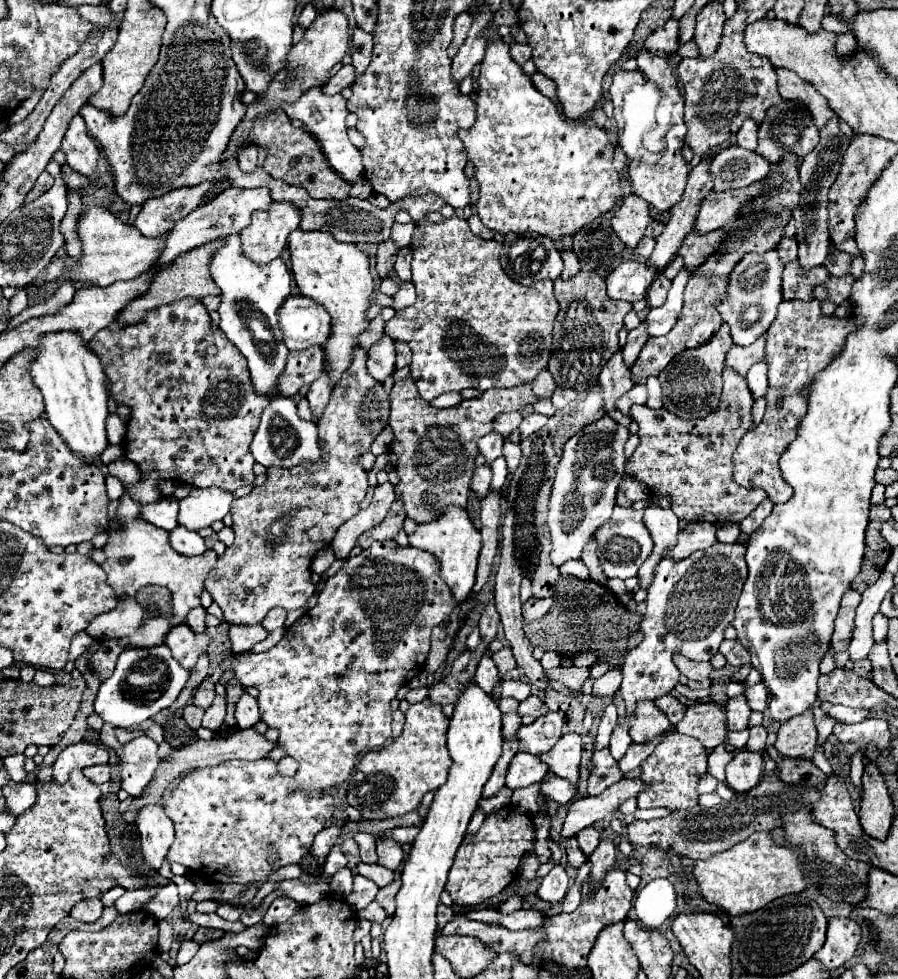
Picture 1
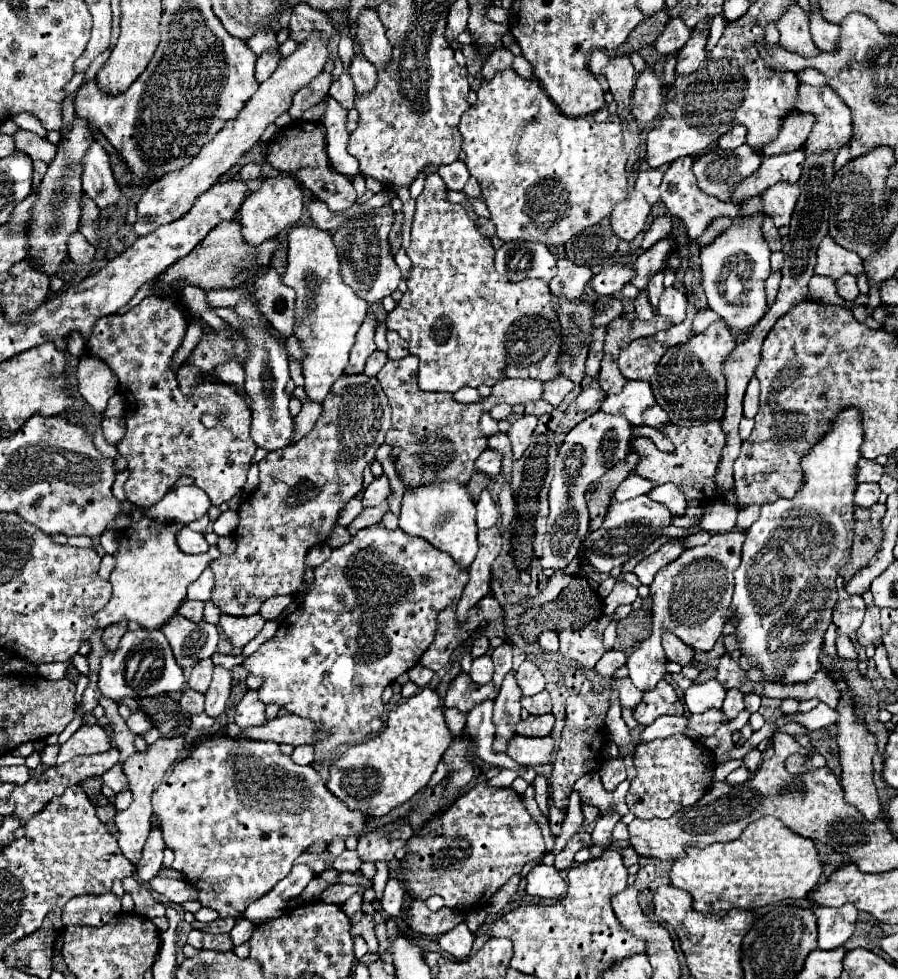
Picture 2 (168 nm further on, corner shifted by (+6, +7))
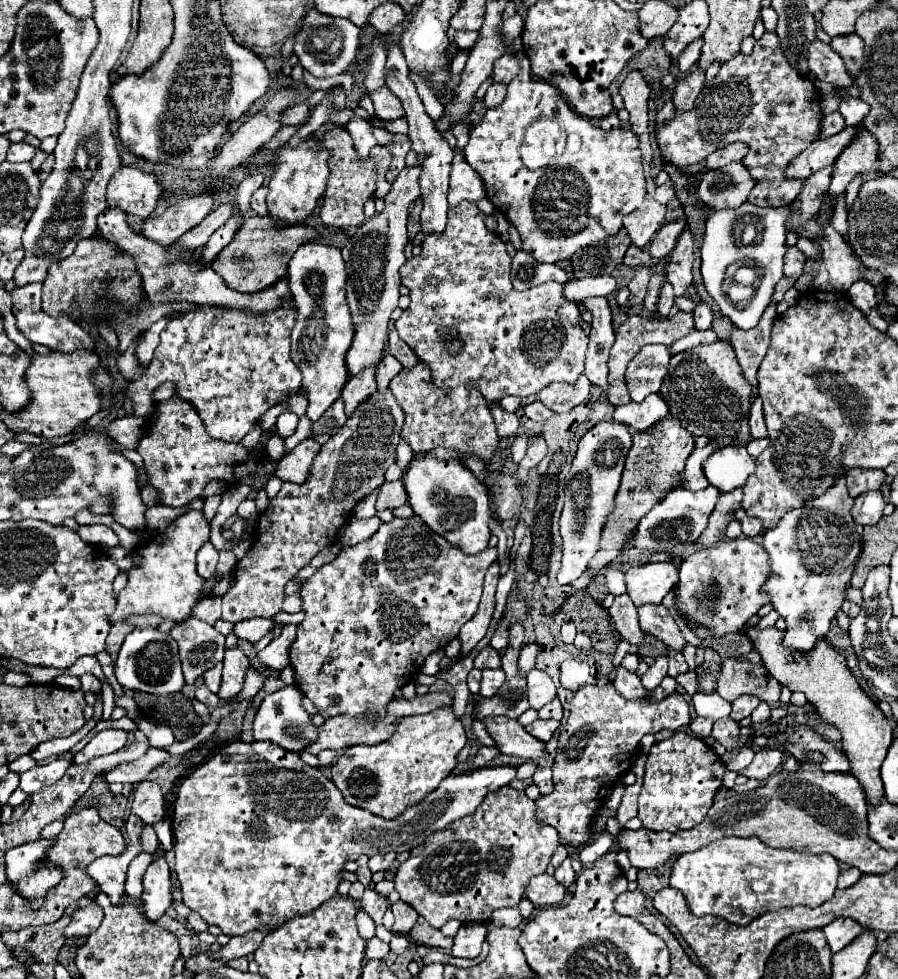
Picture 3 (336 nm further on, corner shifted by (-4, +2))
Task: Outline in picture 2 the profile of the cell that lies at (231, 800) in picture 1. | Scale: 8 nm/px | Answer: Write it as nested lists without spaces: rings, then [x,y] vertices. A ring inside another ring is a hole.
[[[205,737],[203,741],[195,743],[195,749],[191,751],[189,757],[185,757],[183,761],[179,761],[173,769],[173,773],[169,777],[165,777],[165,781],[153,791],[153,815],[159,821],[159,827],[163,829],[163,839],[165,845],[175,853],[175,861],[173,861],[173,869],[181,871],[185,875],[185,879],[197,889],[197,901],[201,901],[203,907],[211,907],[219,913],[219,917],[239,917],[253,901],[257,901],[259,897],[263,897],[265,893],[269,893],[277,881],[281,881],[283,877],[289,875],[293,861],[313,843],[331,843],[335,837],[343,837],[347,839],[349,835],[363,835],[367,833],[365,829],[365,821],[367,817],[363,813],[351,811],[347,809],[347,805],[343,801],[339,801],[325,785],[325,781],[321,779],[321,775],[311,767],[301,767],[295,765],[289,755],[283,755],[279,751],[277,743],[265,743],[265,741],[237,741],[231,737]]]

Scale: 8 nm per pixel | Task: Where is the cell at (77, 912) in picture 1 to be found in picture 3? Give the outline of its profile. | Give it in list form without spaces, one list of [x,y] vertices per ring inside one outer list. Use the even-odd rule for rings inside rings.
[[[93,900],[85,908],[77,910],[71,916],[69,926],[65,928],[65,936],[75,936],[75,934],[77,936],[89,936],[99,928],[101,920],[103,920],[103,908]]]

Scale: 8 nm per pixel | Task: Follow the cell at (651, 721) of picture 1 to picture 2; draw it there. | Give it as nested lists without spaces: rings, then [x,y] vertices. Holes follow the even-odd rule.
[[[629,677],[619,679],[615,685],[617,685],[617,689],[619,689],[621,707],[629,707],[629,709],[633,711],[633,709],[641,703],[641,699],[643,699],[643,691],[637,689],[637,687],[629,681]]]

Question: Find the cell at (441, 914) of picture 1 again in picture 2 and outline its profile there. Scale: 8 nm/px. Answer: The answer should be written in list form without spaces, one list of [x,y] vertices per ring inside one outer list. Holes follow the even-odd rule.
[[[413,901],[407,913],[407,925],[421,935],[443,935],[463,919],[463,913],[457,909],[441,907],[439,911],[431,911],[425,901]]]

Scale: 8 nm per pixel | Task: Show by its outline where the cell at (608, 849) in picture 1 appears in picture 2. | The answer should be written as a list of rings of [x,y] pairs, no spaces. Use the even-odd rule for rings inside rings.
[[[613,813],[613,815],[601,815],[599,821],[595,823],[593,831],[591,831],[593,843],[597,843],[597,845],[605,845],[605,843],[609,843],[609,841],[611,841],[613,827],[615,827],[615,823],[617,823],[619,819],[621,819],[621,817],[619,817],[617,813]]]

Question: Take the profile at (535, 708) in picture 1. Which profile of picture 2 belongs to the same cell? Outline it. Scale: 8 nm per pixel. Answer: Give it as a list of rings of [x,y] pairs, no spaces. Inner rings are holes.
[[[541,691],[531,697],[521,699],[523,709],[527,709],[531,715],[541,715],[541,713],[551,713],[551,697],[547,691]]]

